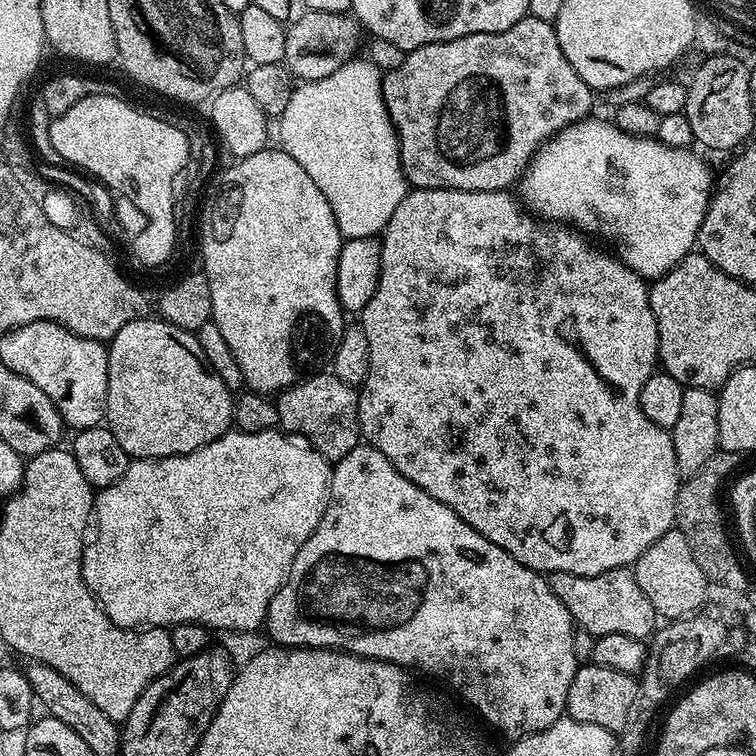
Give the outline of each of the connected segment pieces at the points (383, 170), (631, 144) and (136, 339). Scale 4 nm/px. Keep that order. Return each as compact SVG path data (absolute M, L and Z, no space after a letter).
M353 58L346 61L342 66L338 66L338 70L334 70L334 74L330 74L326 78L310 80L293 87L290 102L284 113L278 117L280 140L284 143L281 144L283 151L288 152L290 158L294 158L294 162L298 162L298 166L302 166L302 170L306 170L306 174L310 174L310 178L314 178L314 186L318 186L318 190L322 190L322 194L326 194L326 202L330 202L330 206L334 210L334 218L340 227L341 237L349 240L383 233L384 227L390 222L390 214L394 214L394 210L398 210L398 202L402 202L402 198L410 190L408 179L404 177L404 169L400 166L400 139L396 136L396 127L392 125L392 120L388 117L388 107L384 105L381 69L376 69L368 60L360 59Z
M592 119L566 126L540 145L518 181L519 199L545 221L563 222L588 234L600 231L608 240L620 239L614 249L618 259L640 276L659 278L693 251L714 191L714 176L712 180L707 162L695 156L695 151L671 148L647 136L631 136L615 123Z
M137 318L126 322L118 334L107 341L108 349L108 406L106 426L118 438L118 446L126 450L130 458L160 460L163 456L190 454L233 427L233 393L214 374L202 354L202 346L194 332L187 332L170 322L153 318Z

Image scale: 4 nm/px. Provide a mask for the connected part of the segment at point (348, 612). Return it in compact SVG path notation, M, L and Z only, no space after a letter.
M367 442L357 444L350 454L335 461L330 472L330 495L324 517L318 522L316 532L306 538L302 550L294 558L288 571L284 585L276 591L268 607L266 629L273 636L277 645L285 648L334 648L342 652L350 652L353 656L365 656L368 660L389 660L392 664L407 666L409 669L425 668L428 672L437 672L440 676L448 676L448 680L501 732L509 736L509 741L521 740L535 732L546 730L555 720L565 715L568 706L570 682L574 682L574 674L578 661L574 654L574 625L570 610L554 598L547 579L533 568L527 568L518 562L502 546L494 546L490 538L478 534L450 506L438 502L426 490L414 486L376 448Z

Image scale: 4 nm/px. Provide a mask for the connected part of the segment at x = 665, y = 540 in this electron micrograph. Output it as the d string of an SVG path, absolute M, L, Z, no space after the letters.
M679 530L662 534L662 538L654 542L654 546L650 546L636 559L634 571L638 586L642 586L642 594L650 598L650 606L654 606L657 617L674 621L699 613L703 609L700 607L708 596L710 583L703 576L701 567L690 552L686 538Z

